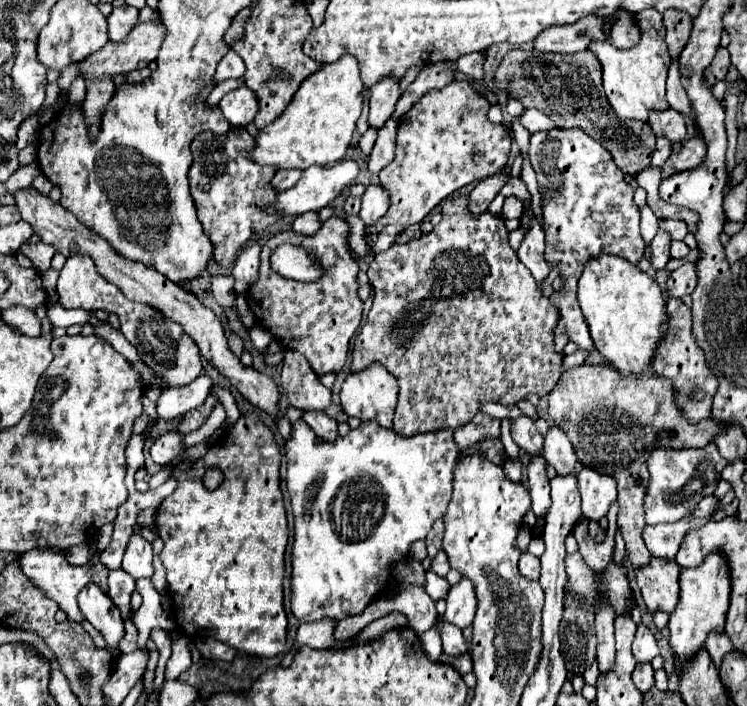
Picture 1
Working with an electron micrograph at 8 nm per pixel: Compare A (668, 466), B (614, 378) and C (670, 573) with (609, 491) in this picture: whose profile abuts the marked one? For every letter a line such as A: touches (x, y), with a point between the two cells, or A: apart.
A: apart
B: touches (602, 474)
C: apart

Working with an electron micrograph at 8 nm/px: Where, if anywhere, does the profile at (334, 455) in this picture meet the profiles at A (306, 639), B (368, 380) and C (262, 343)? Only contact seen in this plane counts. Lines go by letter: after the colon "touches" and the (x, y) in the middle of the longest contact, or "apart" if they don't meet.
A: touches (319, 620)
B: touches (377, 423)
C: apart

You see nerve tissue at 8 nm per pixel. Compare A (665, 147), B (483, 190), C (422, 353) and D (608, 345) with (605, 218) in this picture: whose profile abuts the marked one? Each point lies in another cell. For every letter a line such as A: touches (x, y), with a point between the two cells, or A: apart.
A: apart
B: apart
C: touches (557, 311)
D: touches (577, 284)

